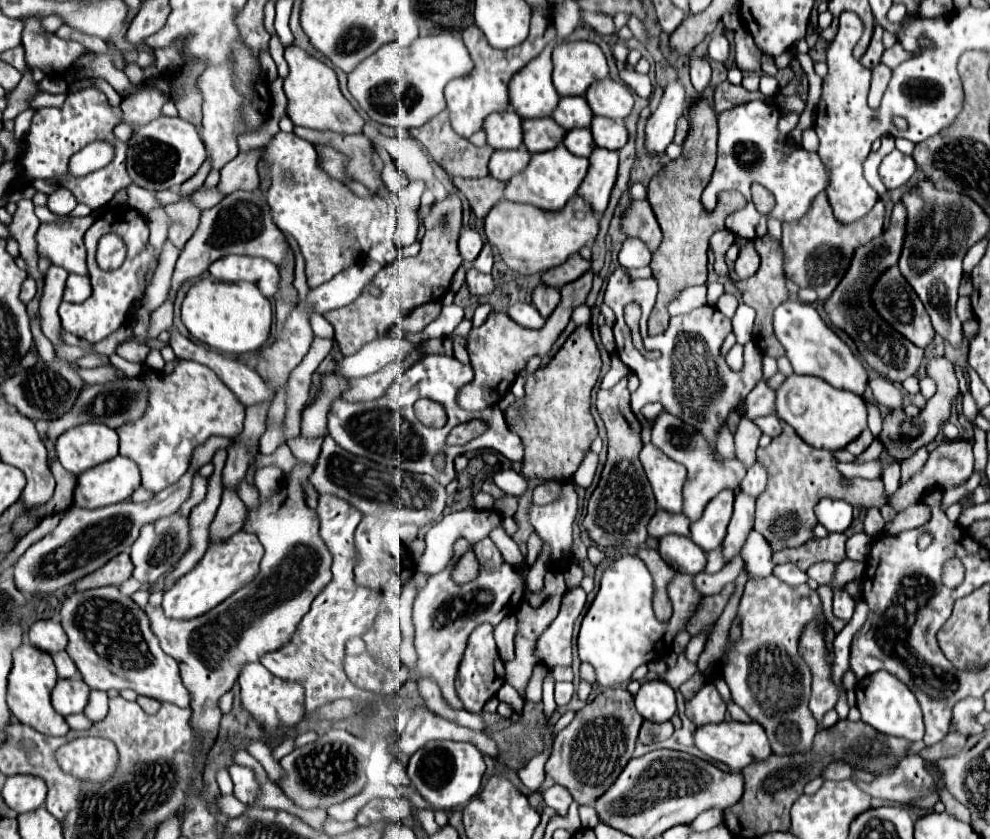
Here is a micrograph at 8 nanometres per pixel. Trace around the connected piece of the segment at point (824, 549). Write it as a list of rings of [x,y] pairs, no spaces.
[[[830,533],[824,539],[814,537],[808,543],[804,543],[802,547],[782,549],[782,551],[774,553],[772,561],[776,565],[794,563],[800,571],[806,571],[810,565],[814,565],[818,561],[842,561],[842,559],[846,559],[846,553],[844,553],[846,539],[848,537],[844,533]]]

